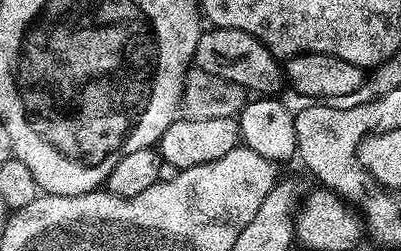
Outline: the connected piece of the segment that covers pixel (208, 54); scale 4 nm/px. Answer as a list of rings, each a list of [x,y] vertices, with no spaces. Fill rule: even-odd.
[[[207,28],[204,32],[201,32],[198,39],[194,65],[195,68],[202,71],[210,71],[210,75],[218,75],[218,79],[238,83],[249,94],[279,94],[280,77],[282,81],[281,62],[261,41],[254,39],[254,35],[250,35],[246,31]]]

